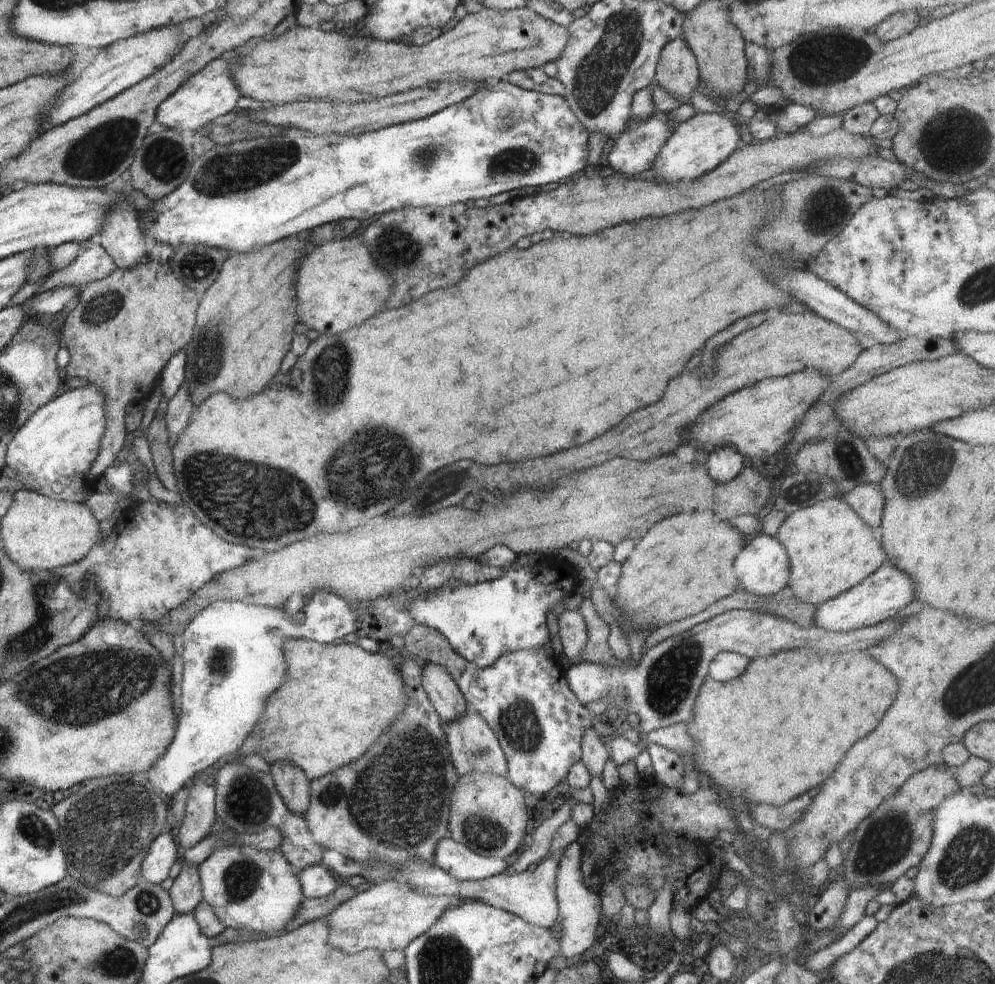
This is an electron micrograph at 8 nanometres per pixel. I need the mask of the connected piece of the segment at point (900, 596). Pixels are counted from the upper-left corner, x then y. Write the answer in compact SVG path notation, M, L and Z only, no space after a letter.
M887 561L876 572L862 580L860 584L850 588L848 592L844 592L844 594L840 594L840 596L836 596L836 598L832 598L832 600L816 607L814 620L824 630L834 632L858 630L858 628L880 624L880 622L884 622L890 617L894 618L902 612L907 612L908 610L904 606L912 604L912 600L914 600L912 580L904 572L896 570L890 561Z

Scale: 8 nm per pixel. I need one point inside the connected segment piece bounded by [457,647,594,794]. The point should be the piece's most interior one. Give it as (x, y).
(540, 724)

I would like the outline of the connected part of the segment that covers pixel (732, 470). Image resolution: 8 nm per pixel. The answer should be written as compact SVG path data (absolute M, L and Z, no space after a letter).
M722 446L709 453L706 472L720 484L734 480L744 468L744 456L734 446Z

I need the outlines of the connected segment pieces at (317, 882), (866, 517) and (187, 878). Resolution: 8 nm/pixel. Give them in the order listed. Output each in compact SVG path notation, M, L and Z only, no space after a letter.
M314 864L297 873L302 884L302 896L309 899L331 895L340 883L335 875L328 872L322 865Z
M860 484L845 494L843 499L870 528L881 526L884 496L880 484Z
M182 863L179 875L169 890L175 912L190 913L203 901L199 868Z

